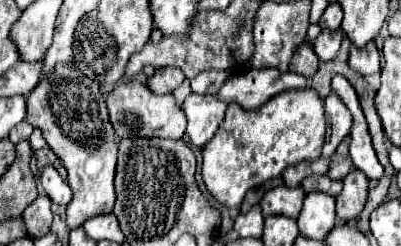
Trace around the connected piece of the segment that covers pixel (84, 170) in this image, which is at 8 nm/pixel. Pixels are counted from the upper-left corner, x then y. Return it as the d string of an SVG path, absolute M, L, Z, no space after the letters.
M58 65L58 69L28 95L26 121L44 133L46 143L62 159L68 171L68 185L74 193L66 209L68 227L76 229L94 215L112 213L116 201L114 173L118 161L118 139L108 121L106 103L98 83L70 65Z

